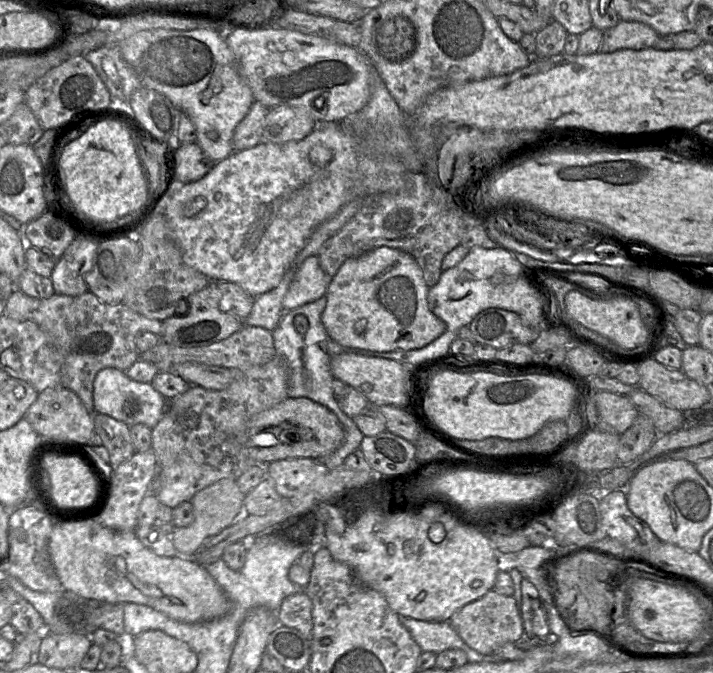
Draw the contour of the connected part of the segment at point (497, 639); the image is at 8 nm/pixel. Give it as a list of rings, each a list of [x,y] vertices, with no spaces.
[[[491,589],[482,597],[459,608],[449,623],[460,638],[480,654],[492,654],[508,642],[516,642],[524,634],[521,614],[513,596],[507,596]]]

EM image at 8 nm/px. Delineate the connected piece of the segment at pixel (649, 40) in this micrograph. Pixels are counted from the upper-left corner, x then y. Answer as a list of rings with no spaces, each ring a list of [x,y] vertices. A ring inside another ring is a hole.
[[[621,20],[616,26],[604,31],[599,52],[654,48],[659,37],[660,35],[647,24]]]

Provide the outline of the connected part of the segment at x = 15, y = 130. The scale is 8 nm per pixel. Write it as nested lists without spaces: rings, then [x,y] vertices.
[[[25,103],[19,104],[9,119],[1,125],[4,125],[8,132],[8,143],[13,145],[32,146],[44,132]]]

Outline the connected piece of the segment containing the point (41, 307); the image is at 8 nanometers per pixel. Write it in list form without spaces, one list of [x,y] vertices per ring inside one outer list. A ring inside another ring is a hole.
[[[15,288],[3,315],[17,321],[30,321],[40,327],[62,356],[60,385],[74,392],[91,413],[96,413],[93,400],[96,374],[105,368],[126,372],[139,360],[135,338],[140,332],[151,332],[160,338],[163,335],[162,321],[147,318],[122,303],[104,303],[90,291],[79,296],[55,293],[47,299],[36,299]]]

